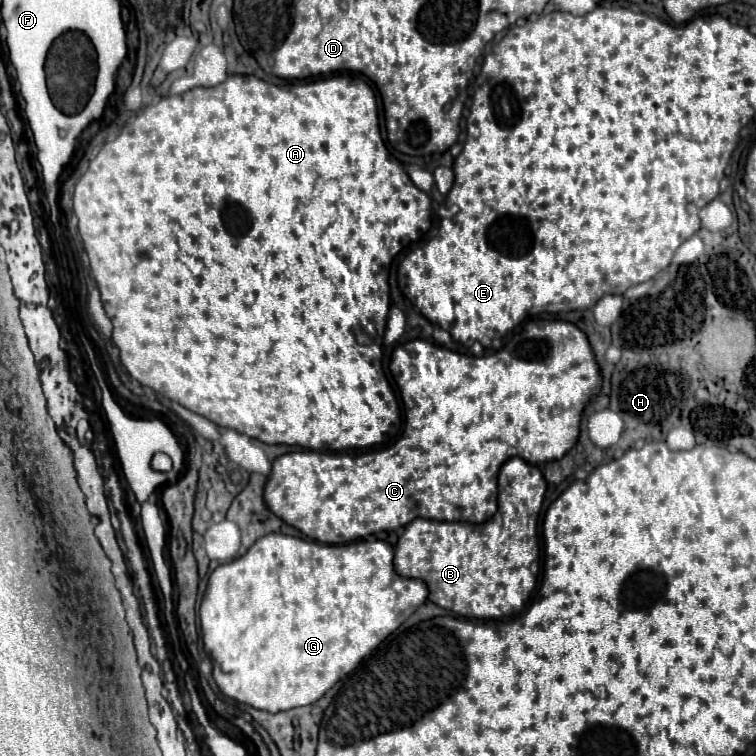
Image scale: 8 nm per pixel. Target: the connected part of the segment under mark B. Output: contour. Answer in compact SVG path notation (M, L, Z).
M513 457L499 471L499 509L481 525L411 521L395 547L395 571L427 583L429 599L465 619L501 619L519 613L537 583L537 519L547 483L539 467Z

